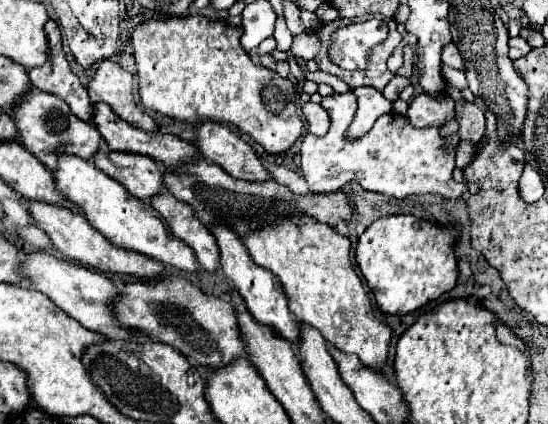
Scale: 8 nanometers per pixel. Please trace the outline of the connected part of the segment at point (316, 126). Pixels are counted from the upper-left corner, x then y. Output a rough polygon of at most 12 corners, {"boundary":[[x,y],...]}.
{"boundary":[[302,105],[308,133],[326,135],[330,117],[322,105]]}

